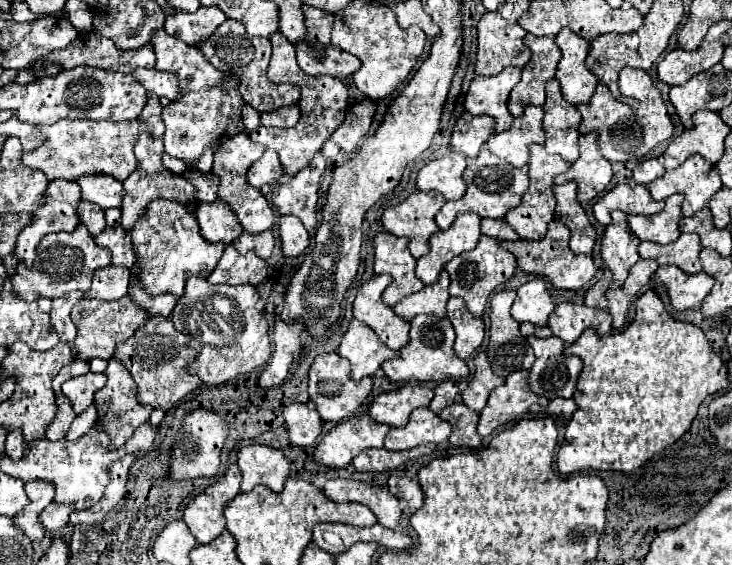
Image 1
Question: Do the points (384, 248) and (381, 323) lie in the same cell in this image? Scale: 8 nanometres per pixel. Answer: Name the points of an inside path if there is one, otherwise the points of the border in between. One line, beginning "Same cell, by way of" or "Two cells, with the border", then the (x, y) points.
Two cells, with the border (375, 274), (390, 274), (393, 277), (393, 281), (384, 291), (382, 299), (386, 305), (394, 308)

